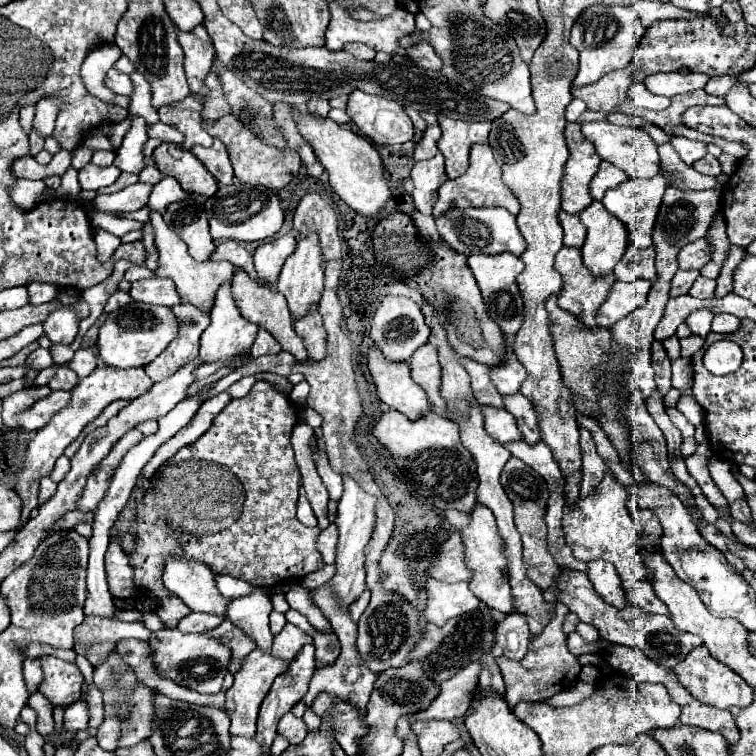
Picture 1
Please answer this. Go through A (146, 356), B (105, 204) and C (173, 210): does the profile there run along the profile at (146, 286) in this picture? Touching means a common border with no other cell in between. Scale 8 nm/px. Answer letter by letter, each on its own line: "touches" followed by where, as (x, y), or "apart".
A: touches (151, 303)
B: apart
C: apart

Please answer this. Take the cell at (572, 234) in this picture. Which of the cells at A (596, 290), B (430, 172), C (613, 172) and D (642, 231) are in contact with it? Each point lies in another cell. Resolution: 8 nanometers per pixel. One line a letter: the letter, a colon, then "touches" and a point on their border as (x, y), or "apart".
A: touches (572, 247)
B: apart
C: apart
D: apart

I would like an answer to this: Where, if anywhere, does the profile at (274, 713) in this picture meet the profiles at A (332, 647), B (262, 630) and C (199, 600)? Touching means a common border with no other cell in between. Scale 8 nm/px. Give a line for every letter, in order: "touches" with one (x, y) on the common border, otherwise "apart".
A: touches (315, 651)
B: apart
C: apart

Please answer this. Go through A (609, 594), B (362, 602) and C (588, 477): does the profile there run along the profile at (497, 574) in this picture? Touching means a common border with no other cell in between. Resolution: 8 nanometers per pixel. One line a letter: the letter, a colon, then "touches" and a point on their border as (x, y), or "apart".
A: apart
B: apart
C: apart

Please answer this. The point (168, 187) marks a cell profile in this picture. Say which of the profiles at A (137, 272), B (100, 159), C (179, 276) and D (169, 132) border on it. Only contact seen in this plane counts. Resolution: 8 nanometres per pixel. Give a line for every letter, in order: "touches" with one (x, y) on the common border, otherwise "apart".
A: apart
B: apart
C: touches (156, 211)
D: apart

